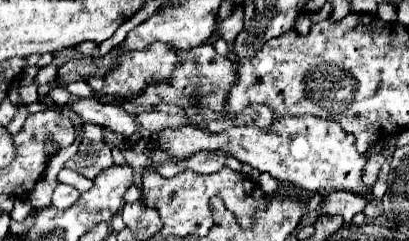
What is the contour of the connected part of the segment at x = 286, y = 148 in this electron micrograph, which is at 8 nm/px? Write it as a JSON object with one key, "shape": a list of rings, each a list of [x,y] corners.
{"shape":[[[302,115],[302,117],[284,117],[284,119],[274,119],[272,127],[268,131],[260,131],[258,127],[230,127],[230,131],[224,133],[210,133],[200,127],[182,127],[180,131],[162,131],[162,135],[152,135],[154,139],[160,141],[160,149],[172,151],[172,155],[194,155],[204,149],[218,149],[228,155],[234,155],[238,161],[252,165],[258,171],[266,171],[272,177],[276,177],[280,183],[296,185],[302,191],[308,193],[330,193],[332,191],[350,191],[358,197],[366,197],[370,193],[370,187],[362,181],[364,167],[366,167],[366,157],[358,153],[354,145],[354,137],[344,133],[342,127],[336,121],[326,121],[320,117],[312,115]]]}

